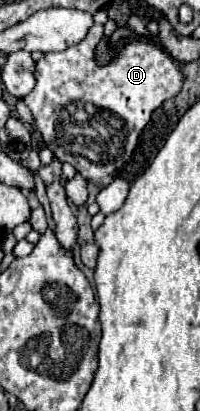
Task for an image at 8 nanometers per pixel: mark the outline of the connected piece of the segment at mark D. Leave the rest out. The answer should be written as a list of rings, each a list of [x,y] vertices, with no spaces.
[[[94,24],[82,42],[62,52],[46,54],[44,60],[36,64],[36,88],[24,98],[26,106],[34,114],[36,128],[42,132],[44,142],[52,150],[52,154],[60,162],[72,164],[86,182],[98,188],[106,188],[130,162],[138,138],[152,118],[152,112],[164,100],[176,96],[184,84],[184,74],[180,72],[176,62],[158,44],[152,42],[128,42],[108,64],[100,66],[96,62],[96,46],[102,40],[102,36],[102,24]]]

